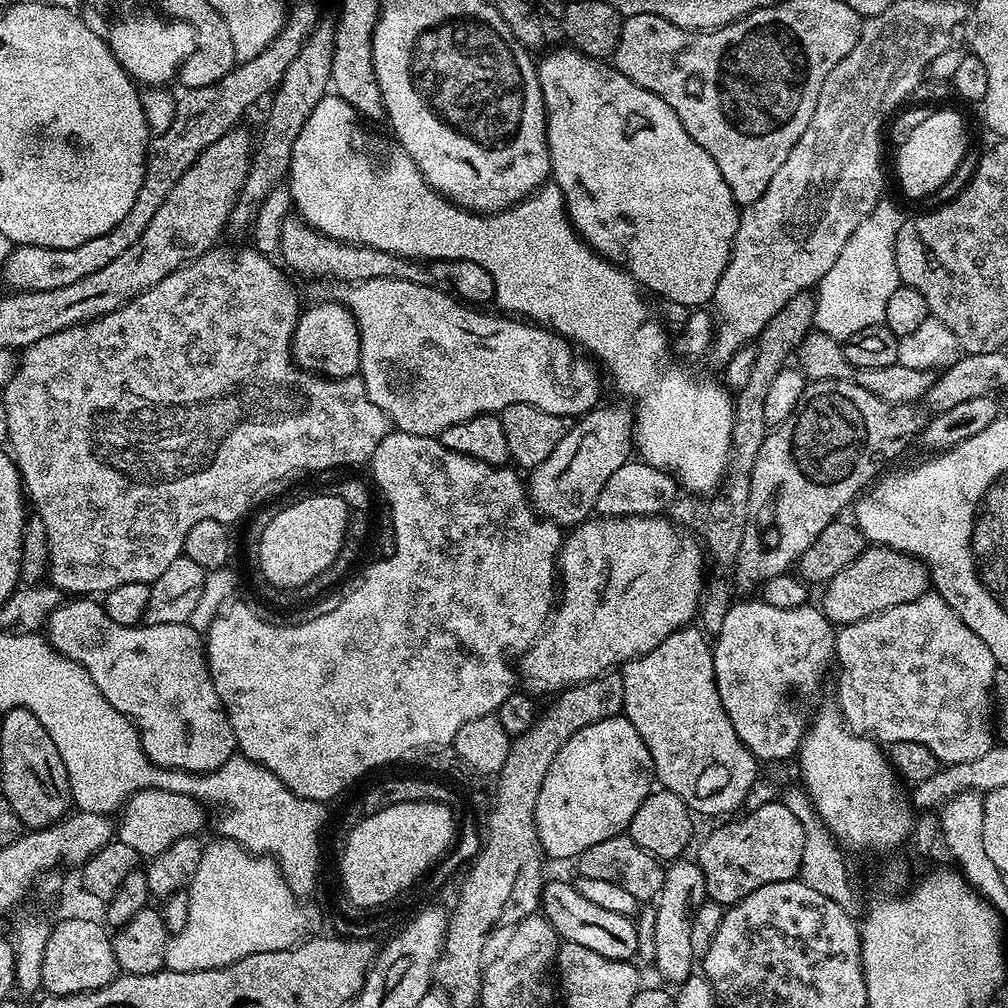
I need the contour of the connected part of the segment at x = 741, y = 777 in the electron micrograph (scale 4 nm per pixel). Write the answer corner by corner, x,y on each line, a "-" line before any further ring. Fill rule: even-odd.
689,626
674,630
674,634
670,634
670,638
666,638
663,642
658,642
658,646
654,646
654,650
650,650
646,654
636,656
632,660
626,661
619,669
622,678
622,702
624,703
624,711
622,713
624,719
630,722
630,726
634,726
634,730
638,730
638,734
642,738
642,742
646,746
646,750
650,750
650,758
652,759
652,770
655,779
658,781
660,788
668,788
674,794
678,794
678,798
682,798
682,802
686,802
686,806
691,808
693,813
704,816
720,816
722,818
726,812
732,812
739,804
743,805
748,799
749,790
756,784
758,773
758,761
752,755
750,749
742,742
742,738
738,738
738,734
734,730
734,726
730,724
730,718
726,714
726,710
722,706
722,698
718,698
718,690
714,682
714,658
712,657
712,644
709,637
705,635
699,627

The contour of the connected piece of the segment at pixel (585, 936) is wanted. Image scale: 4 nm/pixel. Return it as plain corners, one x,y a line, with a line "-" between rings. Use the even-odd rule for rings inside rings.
551,880
542,889
542,915
554,926
556,935
561,941
578,942
578,946
586,946
586,950
594,950
594,954
602,954
602,958
631,961
638,950
638,930
633,917
613,914
611,910
602,910
602,906
594,906
594,902
582,898
571,883
564,880

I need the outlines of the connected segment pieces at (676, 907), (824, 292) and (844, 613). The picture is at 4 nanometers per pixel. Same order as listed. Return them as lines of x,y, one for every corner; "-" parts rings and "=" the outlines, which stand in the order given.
692,858
671,861
665,867
662,890
654,901
656,917
654,918
654,967
664,981
672,986
683,984
685,978
693,975
694,957
690,950
690,922
692,910
706,899
704,879
700,865
=
888,199
879,200
874,210
870,210
870,214
858,222
858,230
854,230
846,246
842,246
838,262
826,270
816,285
815,331
824,332
843,342
850,334
858,334
858,330
865,326
884,323
886,302
890,302
890,294
894,294
894,290
902,283
896,265
896,239
906,219
905,213
900,213
899,206
=
868,546
850,566
838,570
832,579
823,585
824,604
822,611
833,625
843,626
858,622
867,616
890,610
902,602
914,602
923,592
929,591
930,577
928,567
923,560
906,556
903,552
889,551
888,564
884,564
885,549
879,546

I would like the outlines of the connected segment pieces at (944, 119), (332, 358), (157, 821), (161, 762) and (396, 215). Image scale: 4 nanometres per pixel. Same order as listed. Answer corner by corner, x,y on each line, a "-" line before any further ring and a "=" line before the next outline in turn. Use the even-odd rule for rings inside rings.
952,108
932,110
926,122
914,126
906,142
895,149
896,180
900,188
912,200
932,196
956,171
968,152
968,128
964,116
=
337,302
305,307
292,335
292,359
303,371
334,380
357,375
360,370
360,331
348,305
=
144,788
124,803
119,813
118,838
142,858
151,858
174,846
178,838
197,835
204,824
203,810
201,801
192,796
161,788
=
72,598
55,608
46,619
48,643
88,671
90,678
94,678
94,686
102,690
106,702
113,704
136,725
149,760
161,770
201,774
218,770
218,766
234,755
237,746
234,730
218,698
218,690
214,690
206,644
201,633
194,630
191,623
122,626
114,622
110,614
106,614
103,603
96,601
95,604
92,600
95,599
=
329,94
324,96
314,106
314,114
306,118
306,126
302,126
302,134
298,134
298,142
294,142
292,151
292,164
288,167
286,185
292,191
292,200
296,203
295,211
301,220
305,220
312,228
316,228
322,234
326,234
335,240
341,240
343,244
365,244
367,248
389,252
395,256
405,258
415,258
420,262
443,262
445,260
469,260
478,262
492,276
492,281
496,287
494,304
497,304
499,311
504,314
515,314
525,321
547,326
558,335
564,337
569,342
575,342
577,345
584,344
583,351
591,354
601,365
608,367
608,372
612,375
612,384
624,396
629,396
634,403
634,448
638,453
639,459
652,467
672,470
677,481
689,493
708,494
720,487
727,471
728,461
732,454
732,431
734,430
734,410
732,409
734,400
730,395
728,388
725,387
719,379
707,380
704,376
695,376
687,363
670,355
670,336
664,333
664,328
656,320
648,320
648,308
644,305
645,293
639,284
628,272
619,268
618,265
612,264
605,256
599,254
591,248
585,240
580,239
576,229
572,227
572,221
568,218
568,212
564,209
564,195
562,190
555,182
545,182
532,193
531,196
515,204
513,208
506,208
502,212
469,212
466,208
459,208
451,200
440,195
431,188
426,182
424,175
414,166
414,162
406,154
406,150
401,144
396,143
395,139
387,135
379,136
376,132
371,132
369,125
365,123
359,114
346,102
342,97

